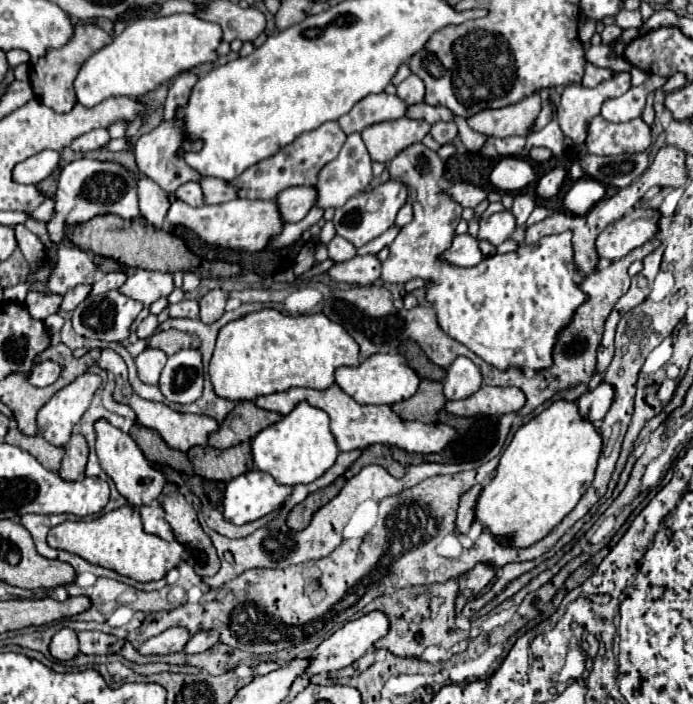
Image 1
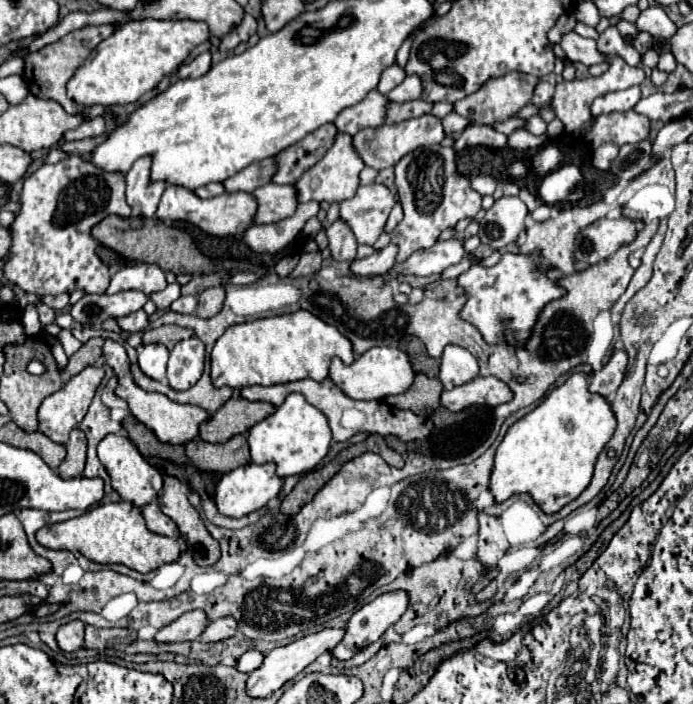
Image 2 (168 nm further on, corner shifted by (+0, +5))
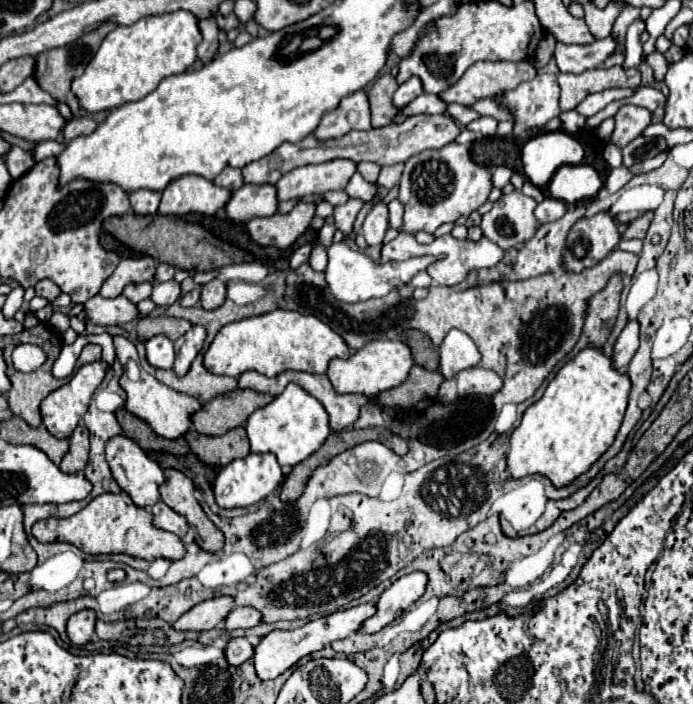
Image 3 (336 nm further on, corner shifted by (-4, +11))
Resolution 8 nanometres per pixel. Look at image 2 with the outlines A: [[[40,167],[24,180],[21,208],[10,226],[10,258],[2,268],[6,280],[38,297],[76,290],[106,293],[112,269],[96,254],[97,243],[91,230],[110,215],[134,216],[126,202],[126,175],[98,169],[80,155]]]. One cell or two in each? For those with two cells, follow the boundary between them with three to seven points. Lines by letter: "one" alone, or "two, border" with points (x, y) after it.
A: one

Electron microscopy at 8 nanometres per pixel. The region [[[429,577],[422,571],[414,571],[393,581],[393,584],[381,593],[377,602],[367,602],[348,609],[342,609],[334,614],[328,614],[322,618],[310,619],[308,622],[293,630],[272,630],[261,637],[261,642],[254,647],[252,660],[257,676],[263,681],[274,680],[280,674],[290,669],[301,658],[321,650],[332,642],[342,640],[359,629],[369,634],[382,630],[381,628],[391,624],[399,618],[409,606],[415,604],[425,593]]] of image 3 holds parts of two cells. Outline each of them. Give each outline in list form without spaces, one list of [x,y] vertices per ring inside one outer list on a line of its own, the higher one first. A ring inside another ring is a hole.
[[[414,571],[393,581],[377,600],[377,611],[364,622],[362,629],[369,634],[382,630],[399,618],[409,606],[415,604],[425,593],[429,577],[422,571]]]
[[[367,602],[348,609],[342,609],[334,614],[328,614],[322,618],[310,619],[308,622],[293,630],[272,630],[261,637],[261,642],[254,647],[252,660],[257,676],[263,681],[274,680],[280,674],[290,669],[301,658],[321,650],[332,642],[342,640],[350,634],[362,629],[366,622],[377,611],[376,602]]]

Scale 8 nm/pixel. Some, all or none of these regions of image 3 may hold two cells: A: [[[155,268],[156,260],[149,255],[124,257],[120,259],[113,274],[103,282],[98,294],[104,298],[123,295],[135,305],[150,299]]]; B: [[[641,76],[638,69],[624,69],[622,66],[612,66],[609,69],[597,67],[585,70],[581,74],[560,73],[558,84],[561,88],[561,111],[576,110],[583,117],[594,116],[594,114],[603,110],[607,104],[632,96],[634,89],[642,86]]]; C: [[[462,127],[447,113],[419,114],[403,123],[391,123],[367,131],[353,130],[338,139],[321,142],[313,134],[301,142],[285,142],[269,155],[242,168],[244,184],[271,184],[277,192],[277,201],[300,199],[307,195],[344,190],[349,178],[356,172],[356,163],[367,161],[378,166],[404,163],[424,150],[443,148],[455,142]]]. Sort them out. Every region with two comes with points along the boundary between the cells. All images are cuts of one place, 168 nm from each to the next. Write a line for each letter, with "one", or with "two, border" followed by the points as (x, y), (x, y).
A: two, border (151, 283), (149, 281), (129, 283), (122, 290), (122, 294)
B: two, border (633, 89), (610, 87), (596, 91), (587, 95), (575, 107), (576, 109)
C: two, border (356, 162), (351, 159), (338, 158), (319, 163), (299, 165), (284, 173), (273, 184)

